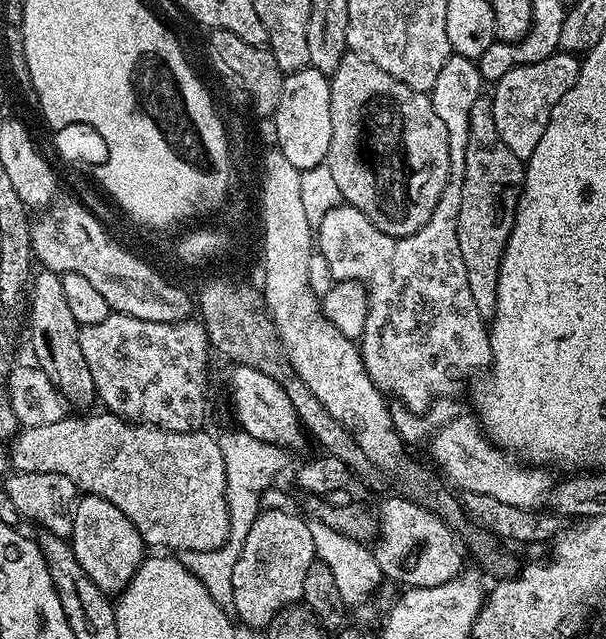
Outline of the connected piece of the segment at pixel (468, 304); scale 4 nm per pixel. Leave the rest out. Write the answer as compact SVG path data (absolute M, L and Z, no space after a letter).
M450 55L447 63L443 63L439 70L439 79L435 79L431 96L439 120L443 122L443 127L447 127L451 167L447 175L447 187L443 187L439 203L435 203L431 219L426 225L419 227L419 231L406 237L392 237L379 231L379 227L375 227L375 223L371 223L371 219L367 219L363 211L344 203L327 211L327 215L323 215L321 222L315 226L315 245L323 259L327 259L330 278L334 282L358 281L369 293L367 323L359 338L361 358L367 367L367 375L386 398L398 397L416 415L424 413L438 397L456 398L457 392L464 387L465 380L467 385L470 379L488 370L493 360L489 325L486 318L482 317L479 307L475 307L471 286L467 284L467 267L459 252L457 230L459 207L463 207L463 175L467 163L467 131L471 131L471 107L475 99L483 95L481 88L481 72L476 60L471 57Z

